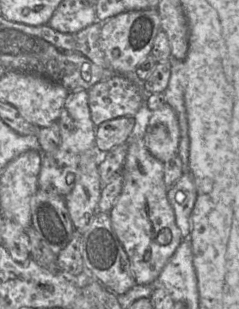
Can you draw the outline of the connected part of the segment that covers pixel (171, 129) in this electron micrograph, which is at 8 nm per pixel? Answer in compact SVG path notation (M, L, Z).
M167 103L152 111L144 142L149 152L161 162L167 162L178 155L179 121L176 112Z

